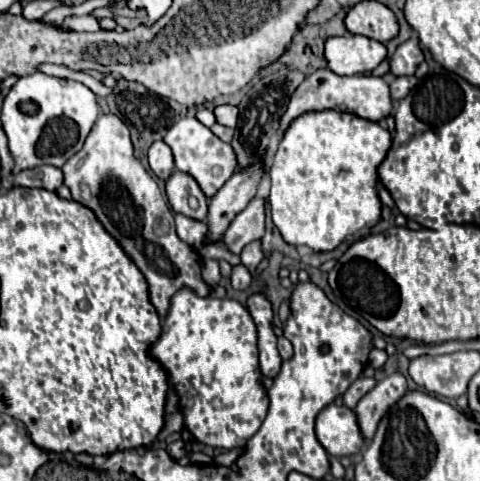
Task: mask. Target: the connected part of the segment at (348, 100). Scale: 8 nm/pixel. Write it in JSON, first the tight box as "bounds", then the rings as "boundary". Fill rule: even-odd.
{"bounds":[279,69,393,135],"boundary":[[[319,69],[319,71],[311,73],[309,77],[305,77],[305,81],[291,95],[287,111],[279,119],[279,135],[283,135],[287,131],[287,127],[291,125],[291,121],[295,117],[299,117],[303,113],[327,111],[327,109],[353,113],[353,115],[357,115],[361,119],[369,119],[369,121],[379,123],[379,121],[383,121],[383,119],[387,119],[391,115],[391,111],[393,111],[393,99],[391,99],[387,81],[381,79],[381,77],[373,77],[373,75],[341,77],[341,75],[335,75],[329,69]]]}

